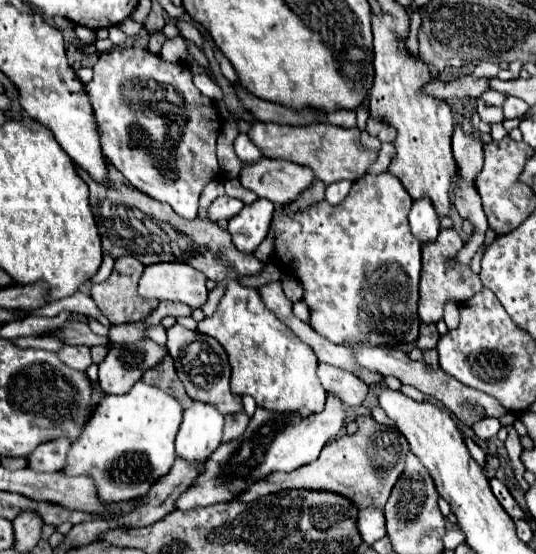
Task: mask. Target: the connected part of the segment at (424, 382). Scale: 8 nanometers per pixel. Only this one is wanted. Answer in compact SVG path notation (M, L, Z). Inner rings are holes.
M361 344L355 346L355 356L359 364L365 364L365 368L379 372L381 376L395 376L397 380L401 380L401 384L409 384L413 388L417 388L419 392L439 400L445 408L449 408L463 424L473 426L475 422L487 418L487 416L495 416L501 418L503 416L503 408L497 402L497 398L485 394L485 392L477 392L465 384L461 384L459 380L455 380L453 376L449 376L443 368L429 368L423 362L413 362L403 350L395 350L395 348L377 348L377 346L369 346L369 344Z

